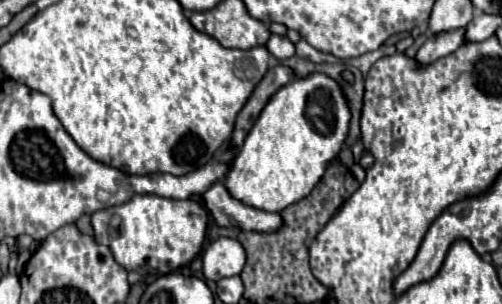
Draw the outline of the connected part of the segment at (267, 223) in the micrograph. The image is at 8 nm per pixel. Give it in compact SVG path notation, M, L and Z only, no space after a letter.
M214 183L206 193L202 193L202 201L218 227L238 227L244 231L276 231L282 225L278 213L268 213L244 205L228 193L224 183Z

